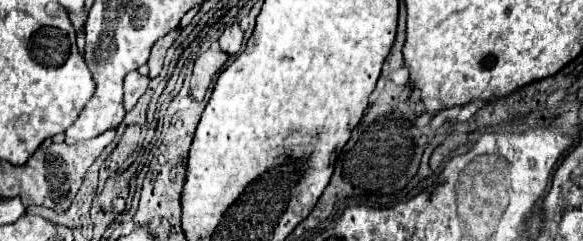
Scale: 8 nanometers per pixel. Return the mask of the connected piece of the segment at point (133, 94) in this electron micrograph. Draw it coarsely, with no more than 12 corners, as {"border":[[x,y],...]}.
{"border":[[139,72],[125,76],[125,108],[131,110],[149,84]]}

